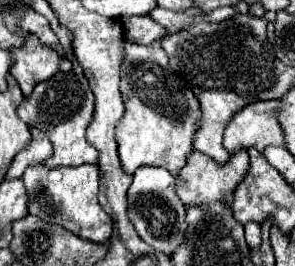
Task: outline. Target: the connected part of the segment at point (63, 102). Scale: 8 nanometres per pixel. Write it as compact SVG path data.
M74 71L58 73L46 79L46 83L38 83L30 93L30 99L22 99L18 107L18 115L30 127L38 127L52 141L52 155L46 159L46 167L60 165L84 165L98 163L98 151L86 141L86 127L94 113L94 95L88 87L88 79L84 75L76 75Z

